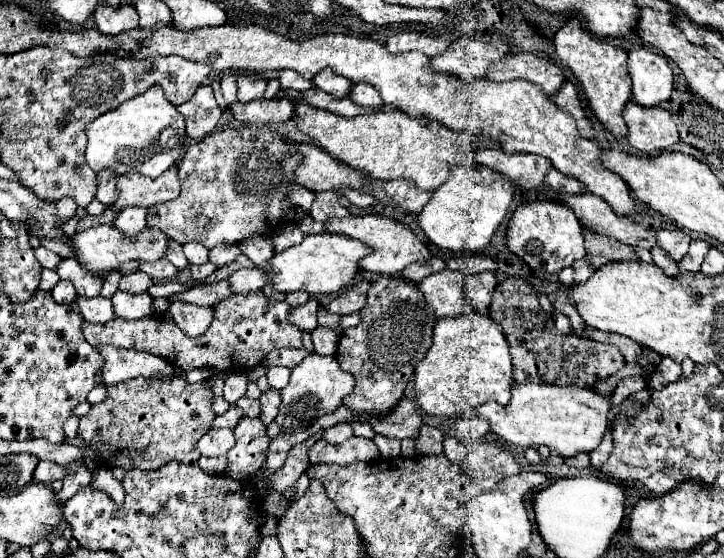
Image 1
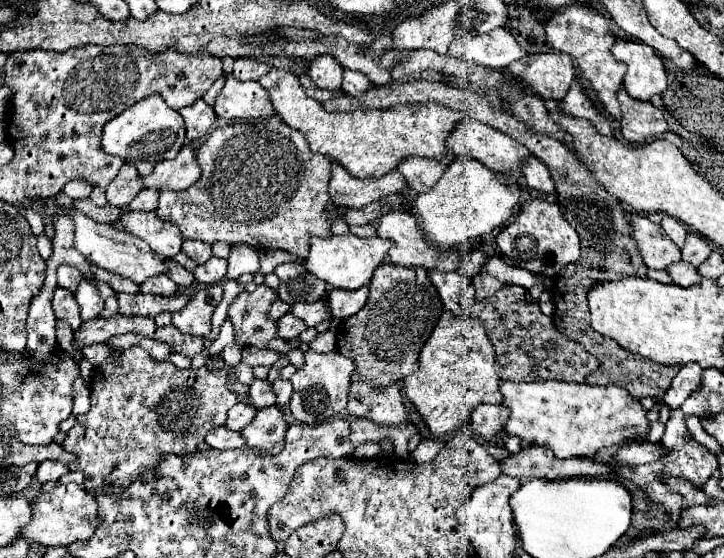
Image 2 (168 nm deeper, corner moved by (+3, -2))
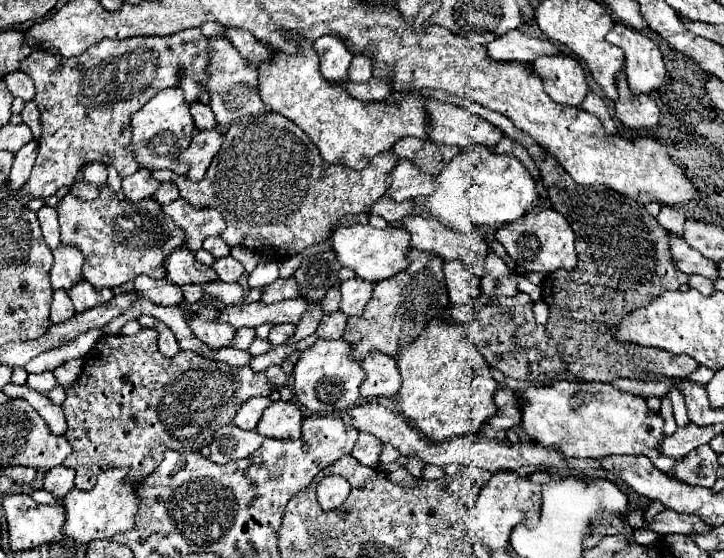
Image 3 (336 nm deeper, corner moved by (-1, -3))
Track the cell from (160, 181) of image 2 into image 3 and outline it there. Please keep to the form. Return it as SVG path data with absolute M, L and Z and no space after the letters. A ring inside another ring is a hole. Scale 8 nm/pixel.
M213 128L213 130L199 130L195 136L193 136L193 142L191 146L183 152L181 160L189 164L189 172L187 176L191 180L201 180L213 160L213 156L219 152L223 144L223 132L219 128Z

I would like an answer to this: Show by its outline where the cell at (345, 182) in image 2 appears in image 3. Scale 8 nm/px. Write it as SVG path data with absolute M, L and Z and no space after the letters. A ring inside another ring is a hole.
M399 160L399 164L393 168L391 178L393 178L393 184L391 184L387 196L393 196L395 200L431 196L433 188L435 188L435 176L421 172L409 160Z

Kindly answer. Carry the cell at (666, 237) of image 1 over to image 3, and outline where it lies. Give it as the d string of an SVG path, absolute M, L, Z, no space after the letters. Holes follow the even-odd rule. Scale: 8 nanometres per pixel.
M661 206L661 212L657 216L659 224L669 230L671 234L675 236L681 236L683 234L683 224L685 224L685 214L677 208L677 206Z

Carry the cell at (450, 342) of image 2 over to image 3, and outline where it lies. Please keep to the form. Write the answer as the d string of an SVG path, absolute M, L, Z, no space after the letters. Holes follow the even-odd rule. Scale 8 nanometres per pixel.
M429 320L421 336L399 348L395 362L401 370L403 384L395 396L399 412L417 426L427 438L441 442L455 436L477 434L481 426L495 416L493 394L497 382L489 372L485 358L467 340L461 324Z

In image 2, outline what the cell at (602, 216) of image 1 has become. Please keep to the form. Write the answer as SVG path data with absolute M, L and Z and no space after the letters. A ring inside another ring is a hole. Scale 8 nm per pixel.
M631 215L629 225L631 225L631 239L641 251L641 257L647 267L665 269L667 265L681 259L679 247L673 241L669 241L665 231L661 231L661 227L651 223L647 217Z

